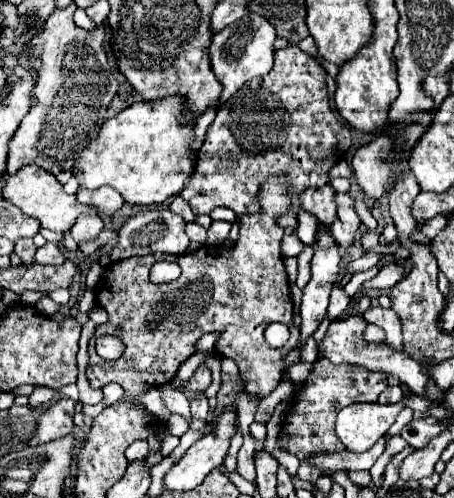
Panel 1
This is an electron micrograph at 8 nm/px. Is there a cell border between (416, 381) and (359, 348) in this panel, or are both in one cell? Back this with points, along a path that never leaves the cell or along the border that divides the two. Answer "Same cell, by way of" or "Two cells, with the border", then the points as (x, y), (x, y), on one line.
Same cell, by way of (385, 363)

